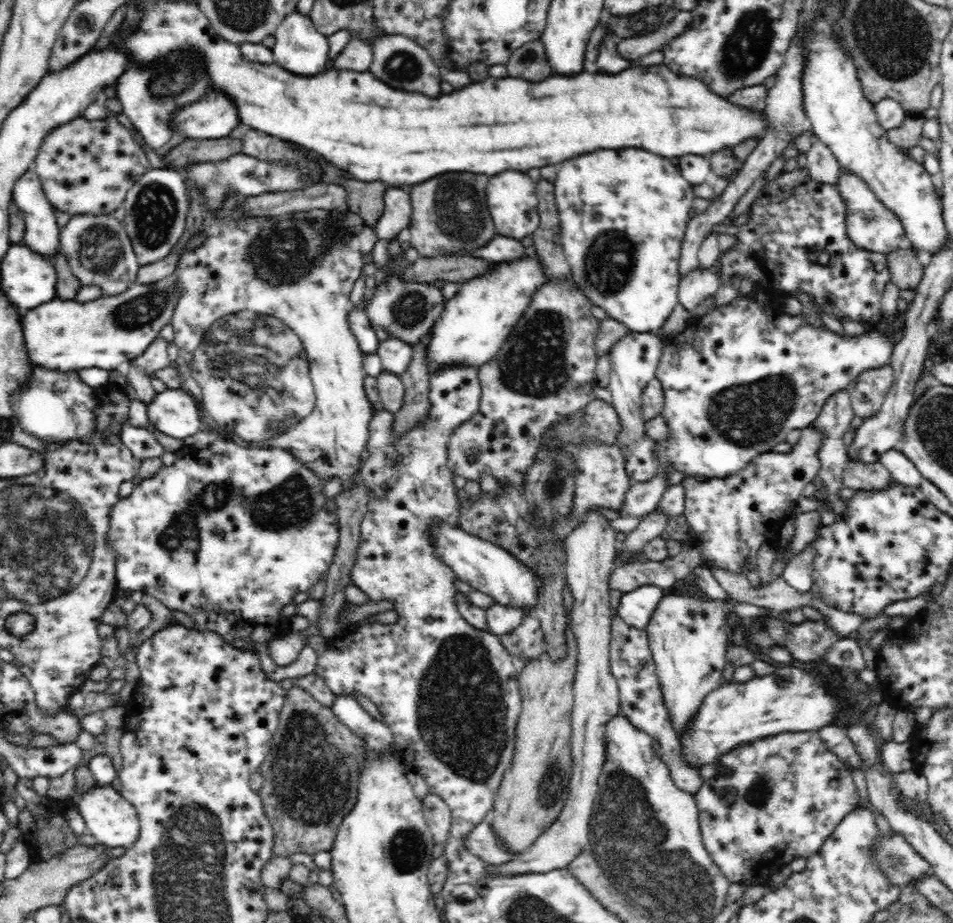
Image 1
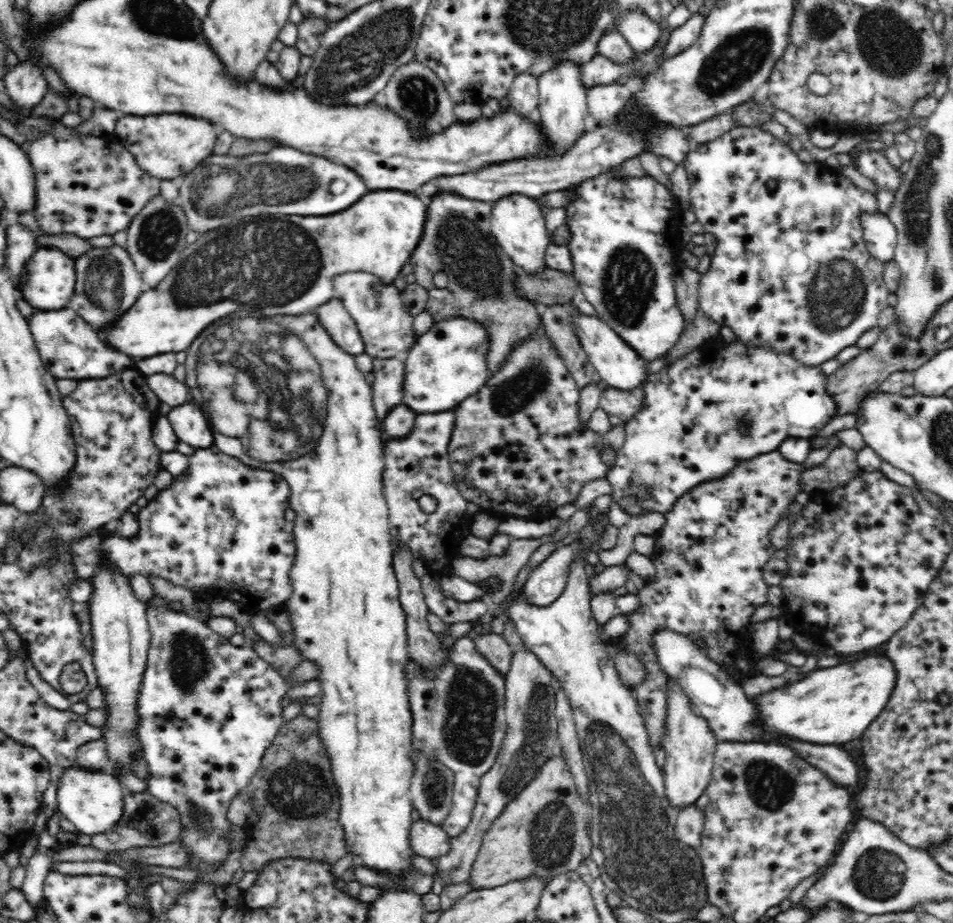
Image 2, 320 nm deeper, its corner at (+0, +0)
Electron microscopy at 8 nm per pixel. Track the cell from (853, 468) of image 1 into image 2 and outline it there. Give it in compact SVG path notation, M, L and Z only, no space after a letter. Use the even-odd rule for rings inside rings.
M847 445L833 448L825 462L800 474L802 491L810 494L827 492L844 486L849 480L861 474L857 463L857 452Z

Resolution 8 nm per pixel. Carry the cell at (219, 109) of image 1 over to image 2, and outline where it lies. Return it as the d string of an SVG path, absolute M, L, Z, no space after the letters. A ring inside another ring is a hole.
M182 114L154 116L121 115L113 135L134 156L136 165L158 180L180 180L214 154L220 128L212 122Z

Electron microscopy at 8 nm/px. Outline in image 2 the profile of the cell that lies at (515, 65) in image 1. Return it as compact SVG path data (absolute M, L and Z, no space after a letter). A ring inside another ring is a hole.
M527 72L518 74L511 84L508 99L510 99L510 107L514 108L520 116L524 116L524 118L535 117L539 109L538 79Z

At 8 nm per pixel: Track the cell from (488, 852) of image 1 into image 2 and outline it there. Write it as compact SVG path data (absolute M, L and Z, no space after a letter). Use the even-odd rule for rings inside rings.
M423 819L413 822L409 834L410 847L414 855L435 861L450 852L451 838L435 825Z

